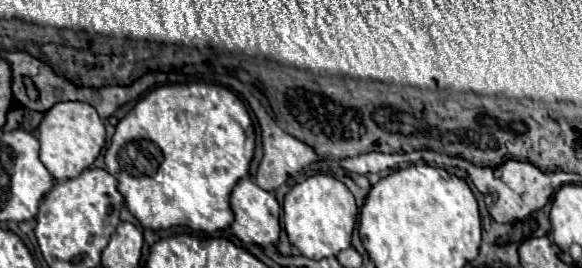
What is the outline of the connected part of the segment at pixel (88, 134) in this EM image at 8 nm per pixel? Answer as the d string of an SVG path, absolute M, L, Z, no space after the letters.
M58 102L42 118L38 126L40 160L50 174L62 182L76 178L82 170L94 164L102 146L106 144L106 130L98 112L86 102Z

